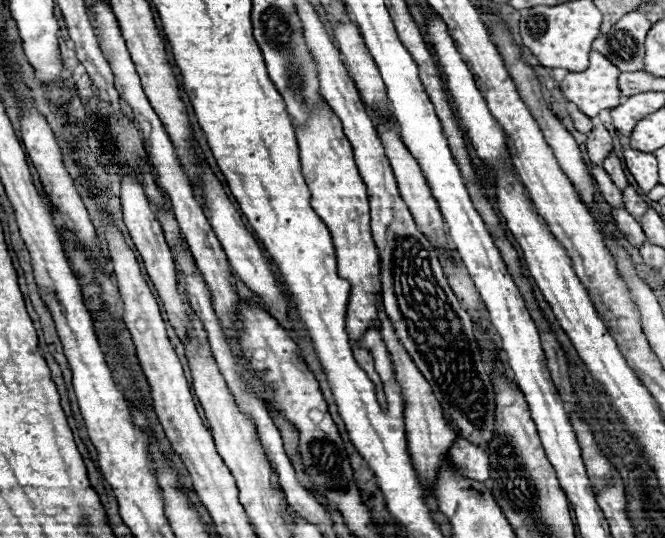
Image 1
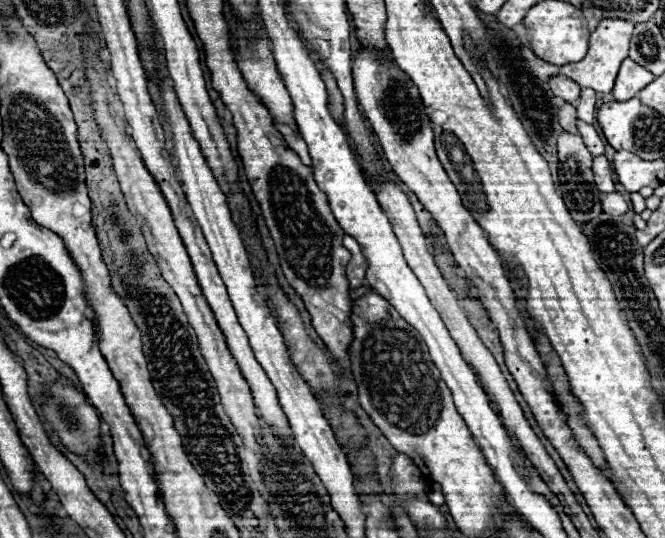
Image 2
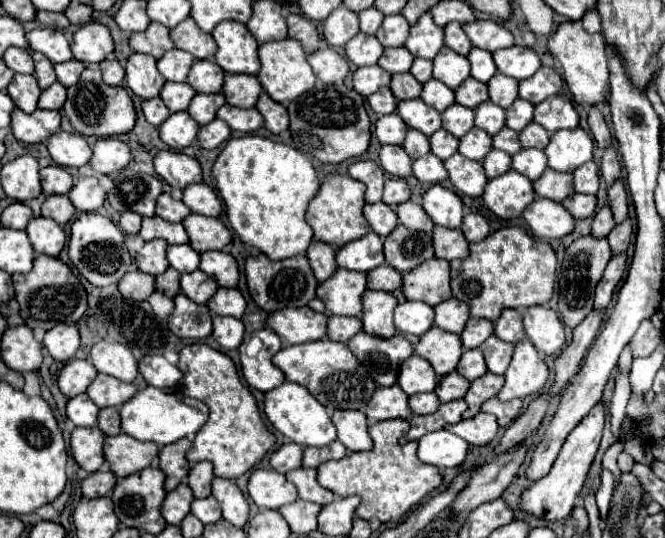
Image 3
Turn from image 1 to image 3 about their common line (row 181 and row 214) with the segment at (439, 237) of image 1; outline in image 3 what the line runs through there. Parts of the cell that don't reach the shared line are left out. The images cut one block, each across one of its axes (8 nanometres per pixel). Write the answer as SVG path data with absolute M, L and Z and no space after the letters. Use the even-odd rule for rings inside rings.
M404 202L404 204L398 204L396 208L396 216L398 216L398 222L404 224L408 230L416 230L416 232L428 232L432 234L432 220L428 220L424 208L418 204L418 202Z

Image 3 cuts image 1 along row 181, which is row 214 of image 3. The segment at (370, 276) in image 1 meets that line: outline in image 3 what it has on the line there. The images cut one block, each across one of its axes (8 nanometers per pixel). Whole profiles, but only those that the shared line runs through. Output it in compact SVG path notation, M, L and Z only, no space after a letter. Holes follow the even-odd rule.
M330 174L322 184L318 194L310 200L308 212L306 212L306 222L314 230L314 238L332 246L342 246L350 240L356 240L364 236L370 226L362 214L364 206L364 184L358 180L352 180L350 176L340 176L340 174Z

